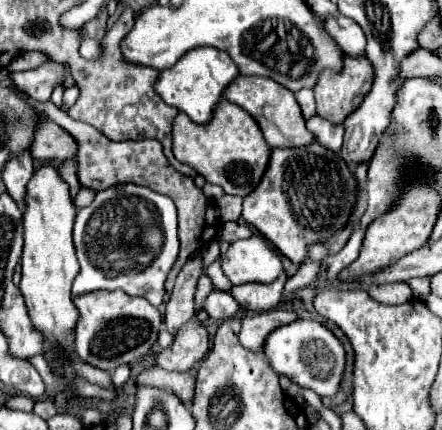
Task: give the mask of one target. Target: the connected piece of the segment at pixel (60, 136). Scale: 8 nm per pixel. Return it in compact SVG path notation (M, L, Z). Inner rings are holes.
M39 118L33 132L31 142L31 156L39 162L45 160L65 160L77 156L77 140L67 132L61 130L55 122L49 122L49 118Z

